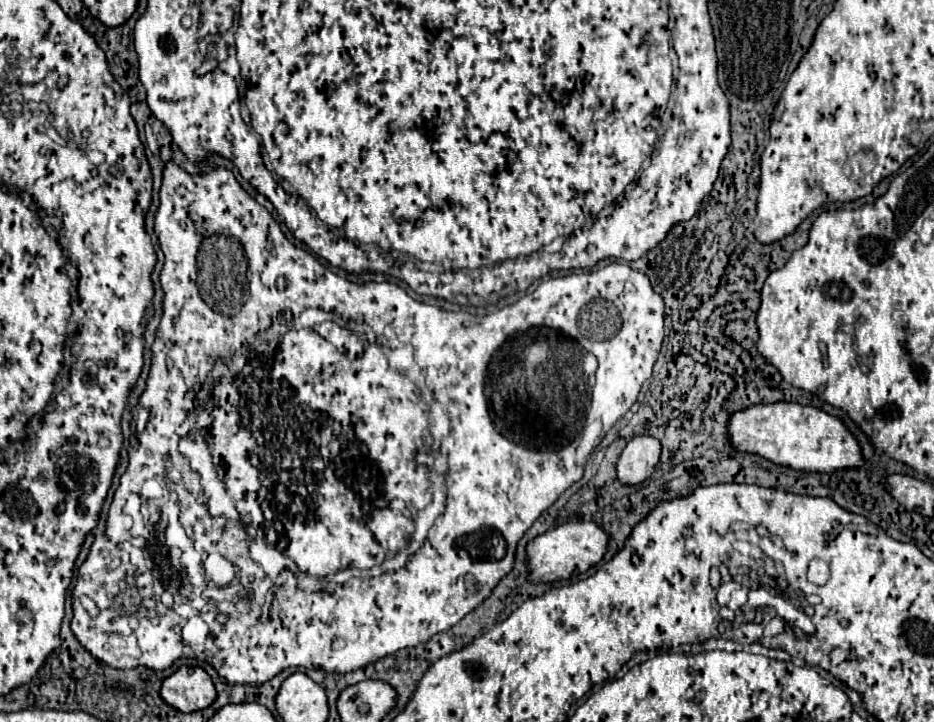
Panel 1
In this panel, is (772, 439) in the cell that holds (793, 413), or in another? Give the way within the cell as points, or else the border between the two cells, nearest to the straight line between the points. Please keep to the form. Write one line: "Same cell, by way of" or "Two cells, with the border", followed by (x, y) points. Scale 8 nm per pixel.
Same cell, by way of (778, 422)

